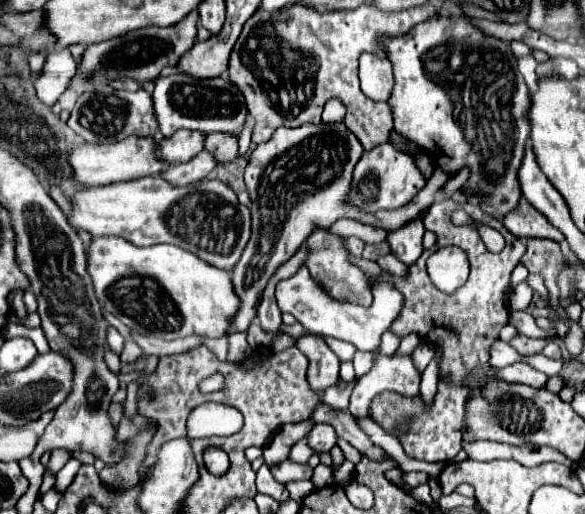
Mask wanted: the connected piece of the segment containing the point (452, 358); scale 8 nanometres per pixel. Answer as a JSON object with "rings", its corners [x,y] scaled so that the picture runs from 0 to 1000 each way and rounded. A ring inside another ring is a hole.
{"rings":[[[768,385],[757,393],[744,393],[726,416],[723,416],[723,436],[747,459],[747,479],[737,486],[726,486],[716,506],[703,518],[696,541],[682,545],[685,568],[692,576],[689,607],[672,630],[672,646],[679,654],[692,654],[699,646],[716,650],[723,661],[730,658],[740,669],[757,669],[757,704],[754,704],[754,732],[768,739],[791,739],[791,732],[812,712],[812,708],[832,708],[836,700],[836,673],[853,658],[853,642],[867,630],[870,619],[870,595],[867,595],[867,576],[874,564],[874,529],[887,514],[891,498],[897,494],[894,471],[877,459],[853,428],[846,428],[839,416],[826,412],[815,393],[785,393],[781,385]],[[791,405],[805,424],[853,447],[863,463],[863,482],[853,494],[843,494],[829,482],[815,444],[809,440],[778,440],[771,432],[774,409]],[[761,479],[785,479],[795,486],[802,514],[805,514],[805,533],[802,545],[778,568],[778,572],[757,572],[750,568],[730,533],[730,502]]]}

